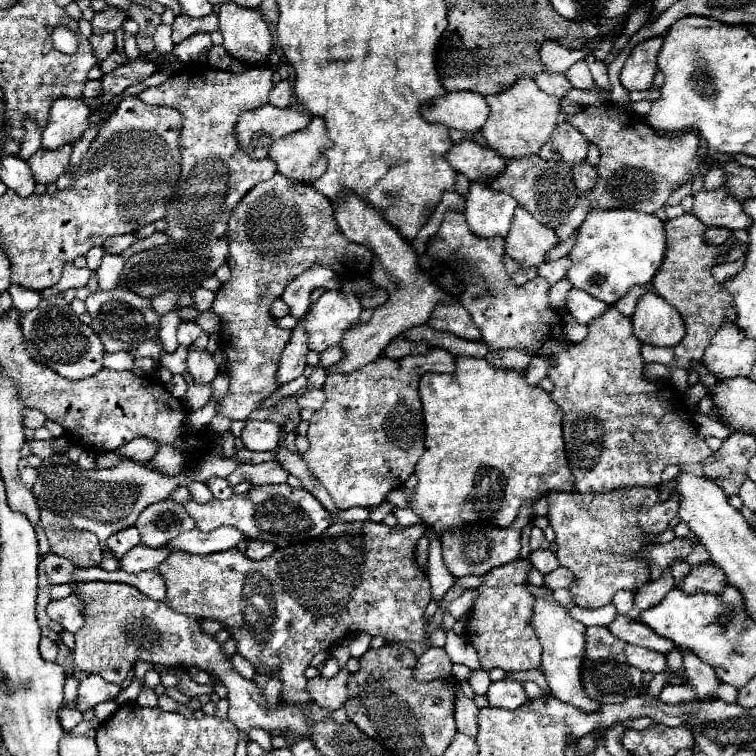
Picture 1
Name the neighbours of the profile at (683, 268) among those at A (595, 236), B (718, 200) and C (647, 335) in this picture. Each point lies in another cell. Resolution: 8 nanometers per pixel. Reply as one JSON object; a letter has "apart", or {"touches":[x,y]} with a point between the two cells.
{"A":{"touches":[663,254]},"B":{"touches":[699,220]},"C":{"touches":[677,312]}}

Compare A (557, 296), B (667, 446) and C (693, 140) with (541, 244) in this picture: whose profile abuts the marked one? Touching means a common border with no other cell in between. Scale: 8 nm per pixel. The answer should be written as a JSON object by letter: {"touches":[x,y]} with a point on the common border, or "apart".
{"A":"apart","B":{"touches":[504,245]},"C":{"touches":[554,246]}}

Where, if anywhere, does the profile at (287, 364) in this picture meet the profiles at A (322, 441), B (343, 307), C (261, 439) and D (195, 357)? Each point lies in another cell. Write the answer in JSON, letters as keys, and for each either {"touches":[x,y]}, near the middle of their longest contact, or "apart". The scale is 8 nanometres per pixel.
{"A":"apart","B":{"touches":[306,333]},"C":"apart","D":"apart"}

